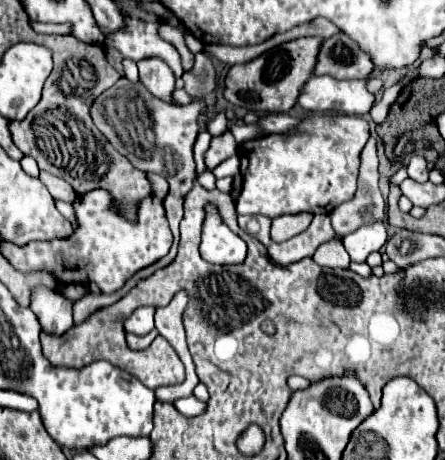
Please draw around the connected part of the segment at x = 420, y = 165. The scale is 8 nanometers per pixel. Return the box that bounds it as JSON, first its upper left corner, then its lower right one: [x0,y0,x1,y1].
[408,153,428,183]

